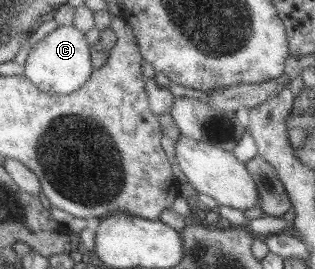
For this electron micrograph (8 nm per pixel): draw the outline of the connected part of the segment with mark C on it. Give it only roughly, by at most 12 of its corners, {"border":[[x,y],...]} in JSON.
{"border":[[57,26],[23,74],[47,95],[71,94],[93,70],[84,33]]}

